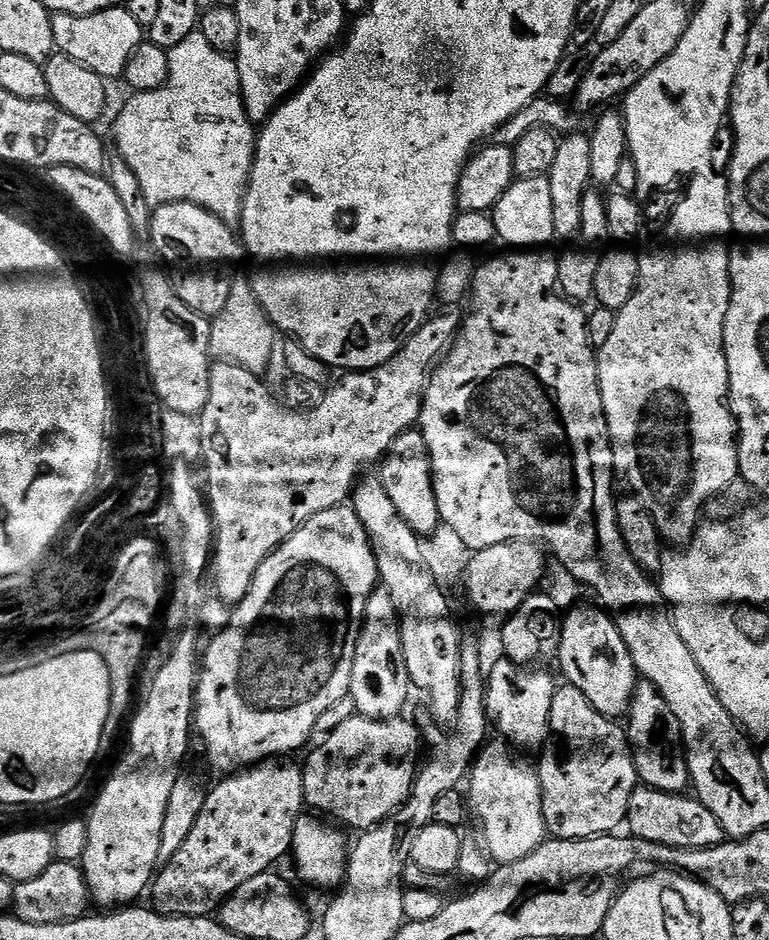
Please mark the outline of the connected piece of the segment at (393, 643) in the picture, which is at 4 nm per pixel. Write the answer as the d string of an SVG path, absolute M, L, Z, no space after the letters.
M377 586L366 602L363 620L359 621L352 648L350 695L357 713L371 720L394 720L401 715L408 700L410 681L406 658L403 657L399 616L395 612L390 591Z

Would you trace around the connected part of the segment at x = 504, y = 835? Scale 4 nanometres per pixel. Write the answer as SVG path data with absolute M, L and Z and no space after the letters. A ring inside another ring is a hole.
M485 743L476 753L466 777L466 805L471 819L473 816L480 823L478 836L484 851L502 865L526 858L526 854L544 843L546 829L539 771L519 760L507 743L499 743Z

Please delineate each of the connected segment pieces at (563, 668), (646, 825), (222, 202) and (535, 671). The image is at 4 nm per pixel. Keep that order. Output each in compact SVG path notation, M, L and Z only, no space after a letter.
M595 607L572 608L565 616L563 613L558 624L560 645L554 660L560 663L559 675L564 675L571 687L582 690L586 702L590 702L598 714L619 721L627 717L630 710L638 673L626 642L622 642L615 619L603 607Z
M638 786L630 794L626 828L637 840L675 848L705 848L723 844L726 839L718 818L714 818L714 814L710 814L710 810L706 810L695 795L663 792L643 786Z
M199 30L168 49L170 78L158 90L129 95L124 109L116 116L112 132L116 135L115 151L126 162L142 185L142 194L153 209L170 202L190 202L211 208L218 216L239 217L242 201L248 193L248 175L256 157L257 129L250 122L240 97L240 75L229 53L214 50Z
M500 658L493 668L491 665L487 669L484 689L484 708L488 711L489 721L494 722L495 731L497 728L505 736L501 737L513 749L525 748L528 752L534 751L533 753L543 749L544 741L548 739L550 706L554 702L554 694L558 687L555 675L552 677L550 673L536 667Z

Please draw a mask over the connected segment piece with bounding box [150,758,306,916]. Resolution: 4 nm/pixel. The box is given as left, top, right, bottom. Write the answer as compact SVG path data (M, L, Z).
M292 758L262 760L239 772L225 775L212 789L208 788L205 805L186 842L170 858L168 864L157 871L150 885L151 907L164 916L212 916L220 905L250 878L277 867L276 863L289 855L296 823L305 811L304 769Z

